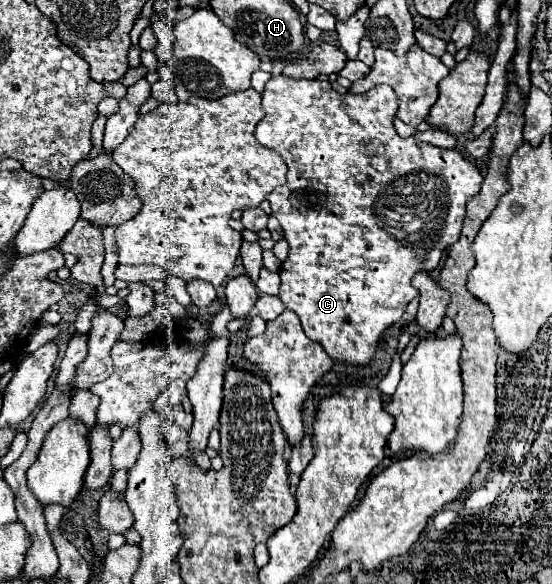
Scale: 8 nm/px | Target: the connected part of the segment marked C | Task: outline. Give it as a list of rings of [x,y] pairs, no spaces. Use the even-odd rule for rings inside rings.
[[[280,74],[280,76],[272,76],[268,80],[266,90],[262,94],[262,106],[266,110],[266,116],[256,126],[256,140],[260,144],[266,144],[268,148],[276,150],[288,166],[286,184],[282,188],[274,188],[274,192],[270,192],[270,196],[268,196],[272,214],[280,220],[280,224],[284,228],[284,238],[290,244],[290,254],[288,254],[286,262],[282,262],[282,268],[280,268],[282,284],[280,284],[278,298],[284,302],[284,306],[288,310],[298,314],[306,336],[310,340],[318,342],[332,360],[344,362],[350,366],[368,366],[376,354],[382,332],[388,326],[392,326],[394,322],[398,322],[402,318],[402,314],[406,312],[408,302],[418,296],[418,290],[410,284],[412,276],[418,272],[432,272],[434,268],[438,268],[444,250],[450,244],[454,244],[454,240],[458,240],[462,222],[466,216],[466,202],[470,200],[470,196],[478,194],[484,176],[480,176],[476,164],[470,162],[456,148],[454,150],[438,148],[428,142],[418,142],[414,136],[400,138],[394,128],[394,118],[398,112],[398,96],[388,84],[378,84],[364,94],[350,94],[350,92],[338,94],[330,82],[322,82],[316,78],[314,80],[290,78],[290,76]]]

